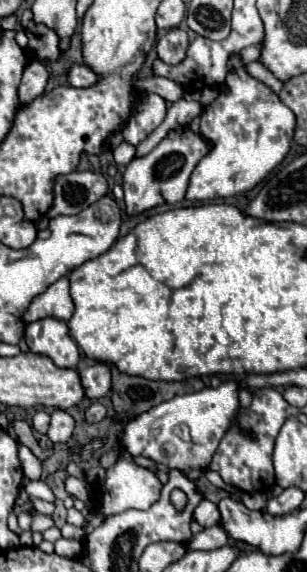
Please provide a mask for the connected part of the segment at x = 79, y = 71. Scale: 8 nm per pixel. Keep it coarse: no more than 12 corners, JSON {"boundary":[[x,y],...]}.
{"boundary":[[86,65],[68,73],[72,87],[94,87],[100,75]]}

